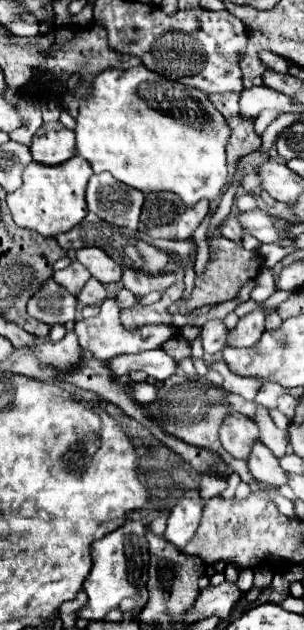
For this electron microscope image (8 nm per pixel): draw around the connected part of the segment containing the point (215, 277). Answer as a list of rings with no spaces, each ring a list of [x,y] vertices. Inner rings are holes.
[[[222,235],[212,237],[210,247],[214,251],[212,251],[212,255],[210,255],[210,259],[206,263],[204,273],[196,275],[196,285],[194,285],[192,295],[186,301],[178,301],[178,303],[170,305],[168,307],[170,313],[182,313],[182,315],[186,315],[188,311],[204,307],[204,305],[216,305],[216,303],[222,303],[222,301],[230,301],[230,299],[236,297],[236,293],[240,291],[240,287],[246,285],[250,279],[254,279],[260,273],[260,269],[262,269],[262,257],[260,257],[260,253],[246,251],[244,247],[238,247],[236,243],[224,239]]]

